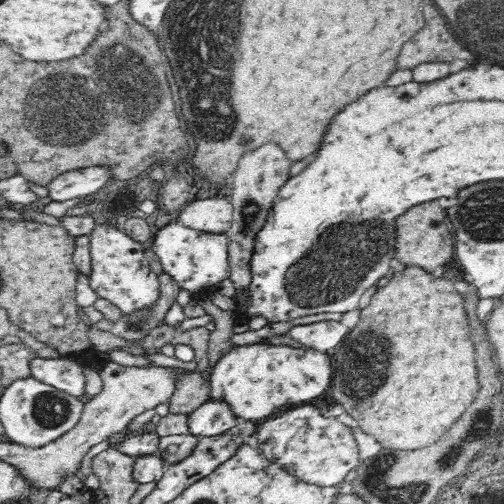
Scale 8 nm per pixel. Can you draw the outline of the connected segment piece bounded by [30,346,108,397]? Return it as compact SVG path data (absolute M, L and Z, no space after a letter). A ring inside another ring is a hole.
M94 347L86 348L84 355L69 354L58 358L38 357L30 363L32 377L36 380L62 390L67 395L78 397L86 394L86 374L84 370L90 366L100 372L108 360L96 356Z

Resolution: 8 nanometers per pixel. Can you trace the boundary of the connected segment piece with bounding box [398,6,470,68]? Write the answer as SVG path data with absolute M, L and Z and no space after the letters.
M426 6L424 8L426 26L420 30L406 46L402 48L402 54L398 56L398 68L414 68L418 64L432 60L449 62L454 58L470 58L470 52L464 50L452 34L446 30L446 22L438 8Z

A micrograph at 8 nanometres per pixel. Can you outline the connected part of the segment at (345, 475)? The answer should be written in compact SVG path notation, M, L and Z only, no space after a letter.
M304 404L284 414L280 422L265 422L258 430L258 448L268 458L276 456L280 466L292 464L298 480L323 486L342 485L351 477L351 470L360 464L360 453L353 428L336 417L324 417L318 408Z

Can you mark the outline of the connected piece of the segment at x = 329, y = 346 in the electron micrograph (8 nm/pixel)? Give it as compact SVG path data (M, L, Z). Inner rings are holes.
M324 320L294 326L286 333L286 336L314 350L337 352L348 332L349 329L340 321Z

